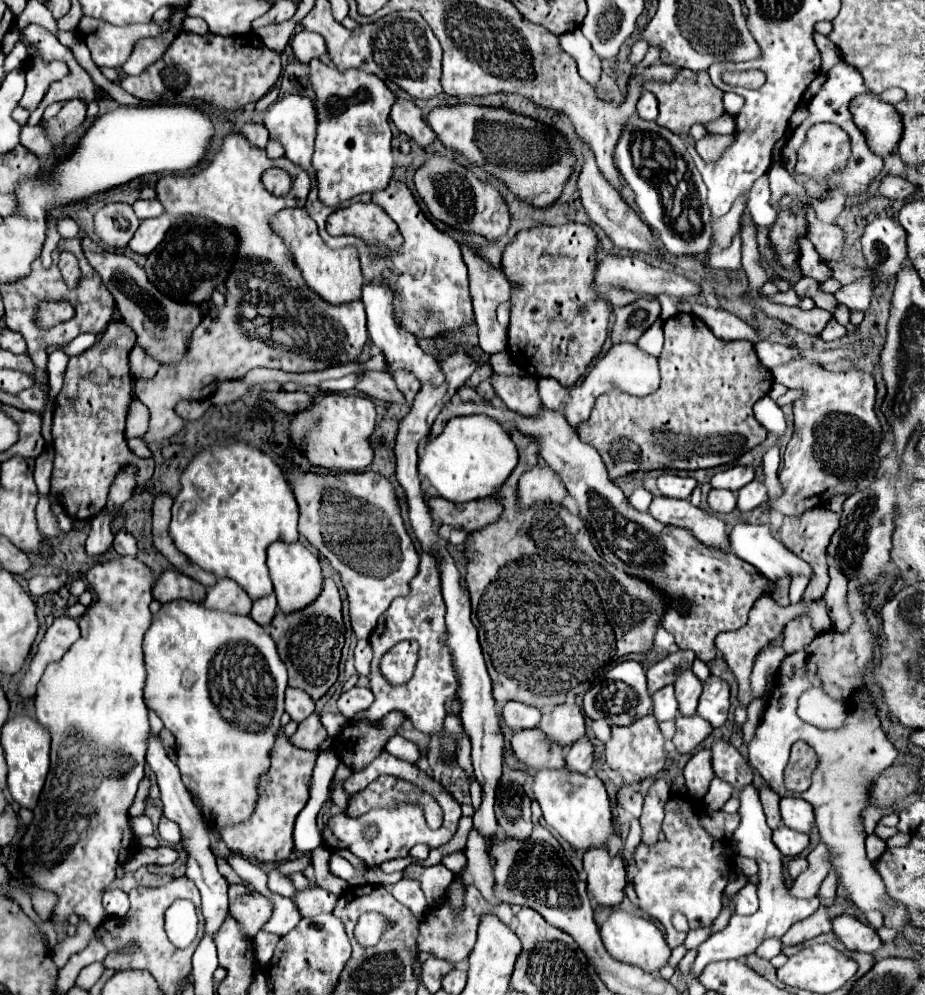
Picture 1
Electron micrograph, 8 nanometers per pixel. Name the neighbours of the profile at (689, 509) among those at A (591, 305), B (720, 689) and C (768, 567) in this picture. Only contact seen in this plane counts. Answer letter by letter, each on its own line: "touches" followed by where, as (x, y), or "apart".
A: apart
B: apart
C: touches (727, 536)

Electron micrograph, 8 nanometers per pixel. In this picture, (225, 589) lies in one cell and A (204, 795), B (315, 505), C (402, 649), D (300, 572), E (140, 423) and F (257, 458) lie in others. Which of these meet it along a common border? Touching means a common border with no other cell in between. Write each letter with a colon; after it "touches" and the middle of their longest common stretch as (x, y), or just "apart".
A: touches (224, 610)
B: apart
C: apart
D: apart
E: apart
F: touches (239, 585)

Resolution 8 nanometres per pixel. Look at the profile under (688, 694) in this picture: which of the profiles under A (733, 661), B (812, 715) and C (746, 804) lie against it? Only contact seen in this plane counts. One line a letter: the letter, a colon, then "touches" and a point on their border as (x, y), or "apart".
A: apart
B: apart
C: apart

